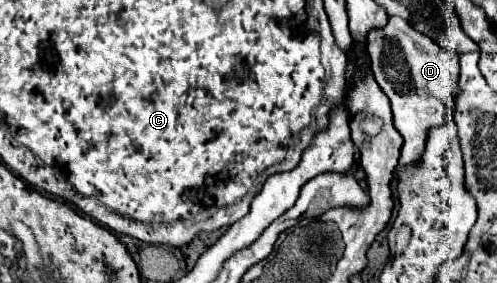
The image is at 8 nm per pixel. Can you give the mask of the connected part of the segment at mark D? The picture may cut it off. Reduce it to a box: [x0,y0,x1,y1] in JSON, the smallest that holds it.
[367,18,459,166]

